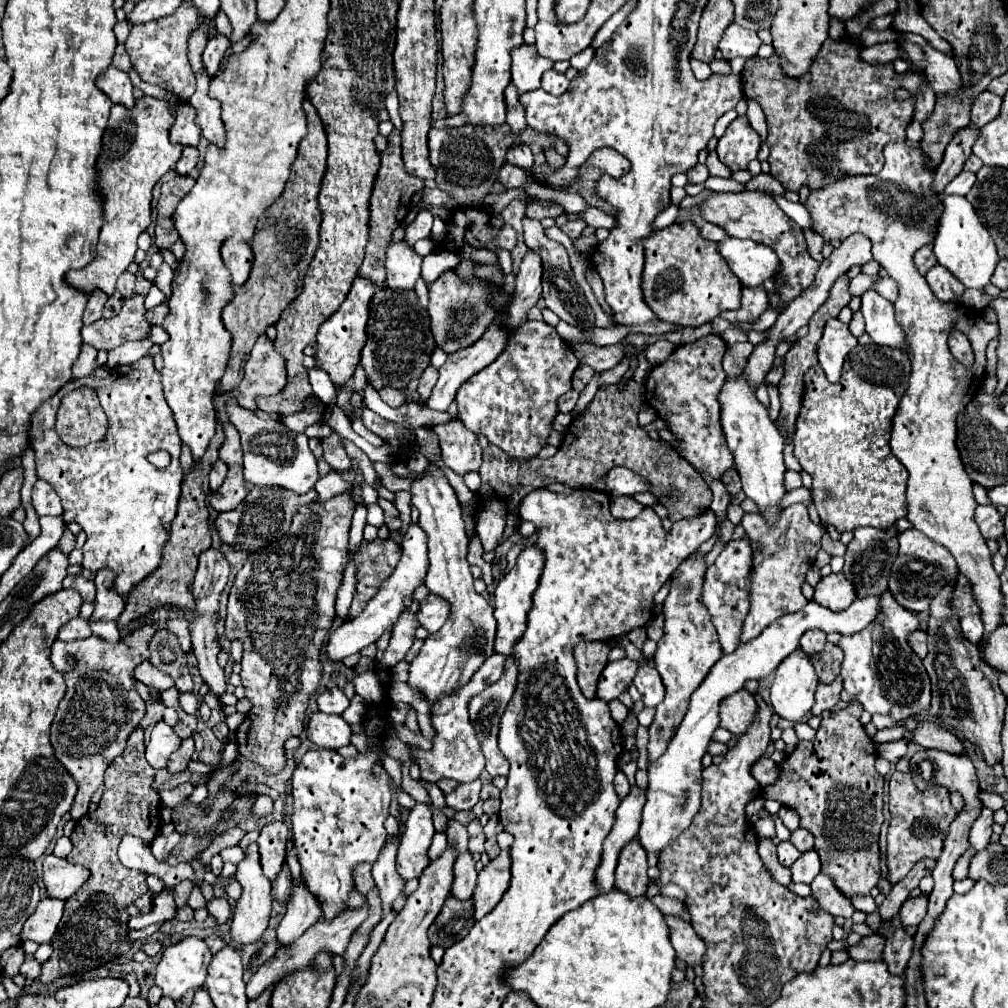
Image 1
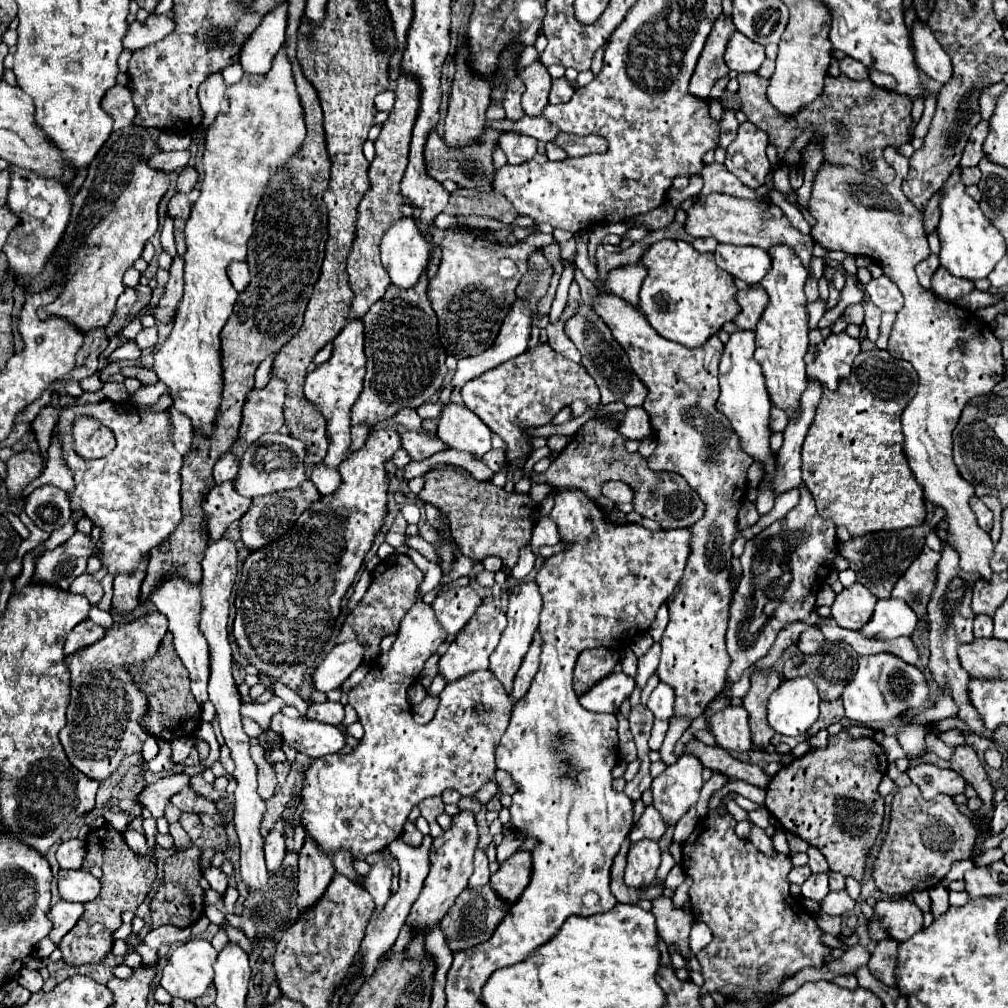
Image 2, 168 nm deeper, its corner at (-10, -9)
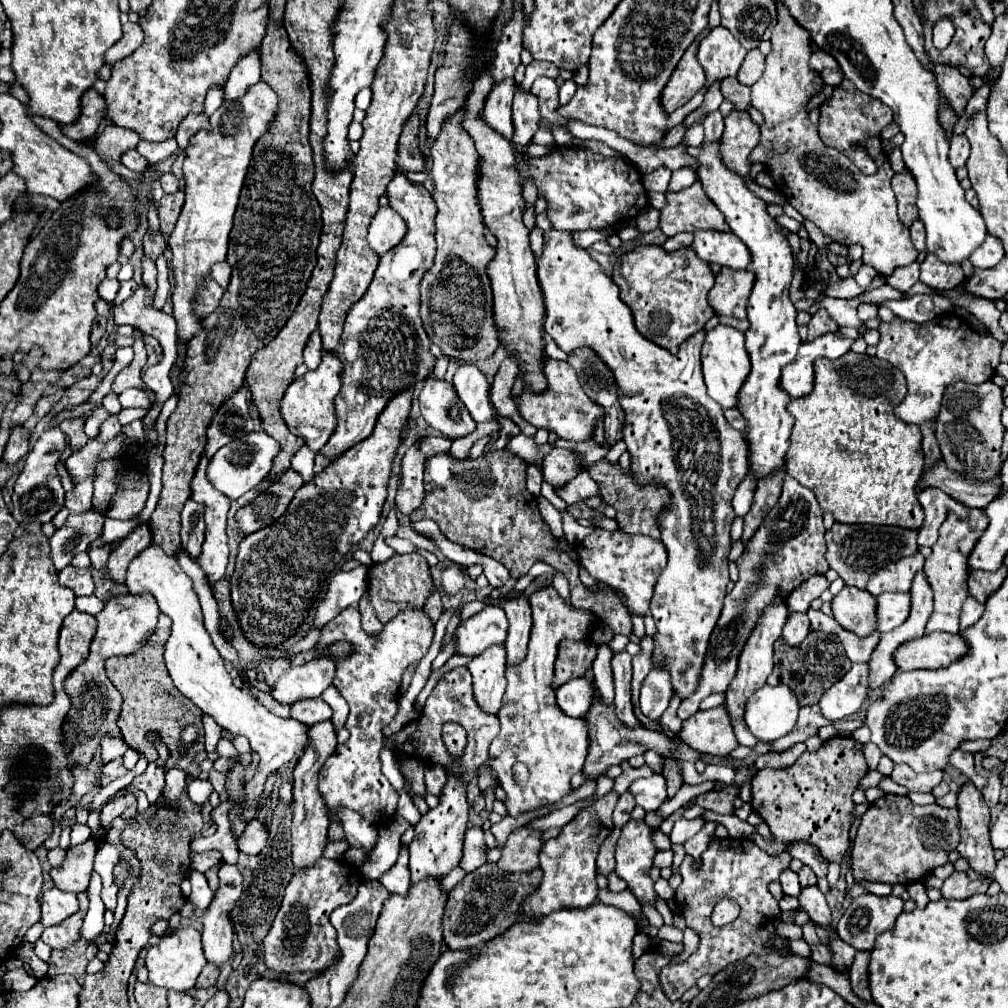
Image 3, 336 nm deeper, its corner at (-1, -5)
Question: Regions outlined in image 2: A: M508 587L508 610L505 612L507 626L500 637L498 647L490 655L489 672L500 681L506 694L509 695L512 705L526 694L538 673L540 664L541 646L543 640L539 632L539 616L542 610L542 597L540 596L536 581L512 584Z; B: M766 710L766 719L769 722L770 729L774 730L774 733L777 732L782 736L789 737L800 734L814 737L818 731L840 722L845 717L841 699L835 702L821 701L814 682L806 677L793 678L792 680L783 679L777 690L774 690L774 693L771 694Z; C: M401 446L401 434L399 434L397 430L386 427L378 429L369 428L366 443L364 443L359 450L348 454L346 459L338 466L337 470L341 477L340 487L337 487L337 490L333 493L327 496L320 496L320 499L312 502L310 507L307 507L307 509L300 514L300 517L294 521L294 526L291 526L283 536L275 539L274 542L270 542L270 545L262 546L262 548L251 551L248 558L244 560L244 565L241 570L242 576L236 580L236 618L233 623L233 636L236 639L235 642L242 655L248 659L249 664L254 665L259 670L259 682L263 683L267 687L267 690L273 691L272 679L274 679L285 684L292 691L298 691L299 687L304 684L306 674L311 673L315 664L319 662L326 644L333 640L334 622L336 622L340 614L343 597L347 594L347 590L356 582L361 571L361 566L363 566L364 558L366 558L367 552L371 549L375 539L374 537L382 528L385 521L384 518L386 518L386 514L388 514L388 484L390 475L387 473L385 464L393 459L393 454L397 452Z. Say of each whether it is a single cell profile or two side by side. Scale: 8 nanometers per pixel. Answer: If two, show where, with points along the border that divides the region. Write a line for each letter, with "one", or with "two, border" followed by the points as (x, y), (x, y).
A: two, border (538, 629), (533, 632), (531, 642), (521, 659), (513, 678), (510, 694)
B: two, border (820, 700), (818, 715), (805, 731), (806, 733)
C: one

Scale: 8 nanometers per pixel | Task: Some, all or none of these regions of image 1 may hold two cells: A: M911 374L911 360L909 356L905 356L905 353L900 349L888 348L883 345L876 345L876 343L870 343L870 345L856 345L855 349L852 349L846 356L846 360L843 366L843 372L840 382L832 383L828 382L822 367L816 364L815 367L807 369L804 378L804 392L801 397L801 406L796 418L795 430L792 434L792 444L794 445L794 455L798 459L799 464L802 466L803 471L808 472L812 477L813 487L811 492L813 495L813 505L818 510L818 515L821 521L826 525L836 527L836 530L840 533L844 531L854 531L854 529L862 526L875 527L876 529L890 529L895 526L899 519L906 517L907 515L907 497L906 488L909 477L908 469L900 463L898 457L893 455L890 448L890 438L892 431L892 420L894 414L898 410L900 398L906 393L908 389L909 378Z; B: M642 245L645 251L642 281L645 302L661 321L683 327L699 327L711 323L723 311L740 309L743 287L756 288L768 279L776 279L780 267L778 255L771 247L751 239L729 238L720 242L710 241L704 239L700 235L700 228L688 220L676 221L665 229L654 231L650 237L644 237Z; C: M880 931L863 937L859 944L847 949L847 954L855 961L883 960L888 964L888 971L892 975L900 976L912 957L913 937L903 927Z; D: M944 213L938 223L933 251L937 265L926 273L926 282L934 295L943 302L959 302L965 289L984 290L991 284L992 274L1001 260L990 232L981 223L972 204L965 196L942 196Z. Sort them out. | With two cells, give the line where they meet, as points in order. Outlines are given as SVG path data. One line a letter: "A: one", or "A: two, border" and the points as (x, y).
A: one
B: two, border (718, 242), (719, 253), (743, 286)
C: two, border (880, 932), (885, 939), (882, 951), (883, 959)
D: two, border (938, 264), (941, 264), (965, 288)

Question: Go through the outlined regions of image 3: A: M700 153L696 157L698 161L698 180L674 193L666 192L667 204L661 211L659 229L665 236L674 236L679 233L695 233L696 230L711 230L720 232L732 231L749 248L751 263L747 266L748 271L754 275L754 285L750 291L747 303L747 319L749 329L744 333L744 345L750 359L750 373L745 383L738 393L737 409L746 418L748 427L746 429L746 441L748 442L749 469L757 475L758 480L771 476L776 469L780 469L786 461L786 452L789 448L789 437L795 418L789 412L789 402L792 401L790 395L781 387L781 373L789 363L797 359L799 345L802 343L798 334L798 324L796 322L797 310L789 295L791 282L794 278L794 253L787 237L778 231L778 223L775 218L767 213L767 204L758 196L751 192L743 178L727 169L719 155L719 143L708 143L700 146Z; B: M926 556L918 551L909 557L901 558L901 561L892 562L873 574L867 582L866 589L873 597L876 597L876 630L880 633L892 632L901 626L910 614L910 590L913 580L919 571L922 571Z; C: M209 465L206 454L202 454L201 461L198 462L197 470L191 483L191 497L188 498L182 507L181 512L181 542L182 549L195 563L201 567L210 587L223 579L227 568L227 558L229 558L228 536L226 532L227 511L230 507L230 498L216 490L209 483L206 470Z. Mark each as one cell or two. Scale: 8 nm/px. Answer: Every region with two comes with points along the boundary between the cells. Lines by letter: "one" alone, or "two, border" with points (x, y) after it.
A: two, border (698, 179), (706, 195), (724, 215), (730, 230)
B: two, border (909, 593), (885, 591), (875, 596)
C: two, border (191, 496), (194, 500), (205, 506), (203, 513), (205, 522), (204, 538), (196, 559)

